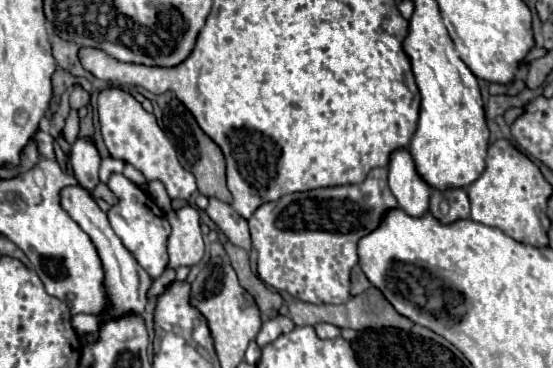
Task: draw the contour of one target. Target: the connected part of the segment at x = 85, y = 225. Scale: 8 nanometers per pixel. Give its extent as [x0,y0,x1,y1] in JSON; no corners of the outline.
[60,185,152,325]

